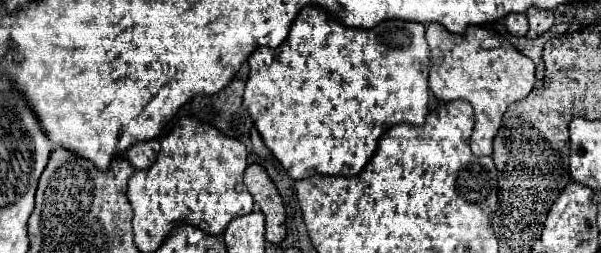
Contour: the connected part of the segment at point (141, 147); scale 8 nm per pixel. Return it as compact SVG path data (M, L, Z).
M157 140L137 142L129 150L125 150L125 156L133 164L135 170L145 170L147 166L151 166L151 162L157 158L157 154L159 154L159 142Z

